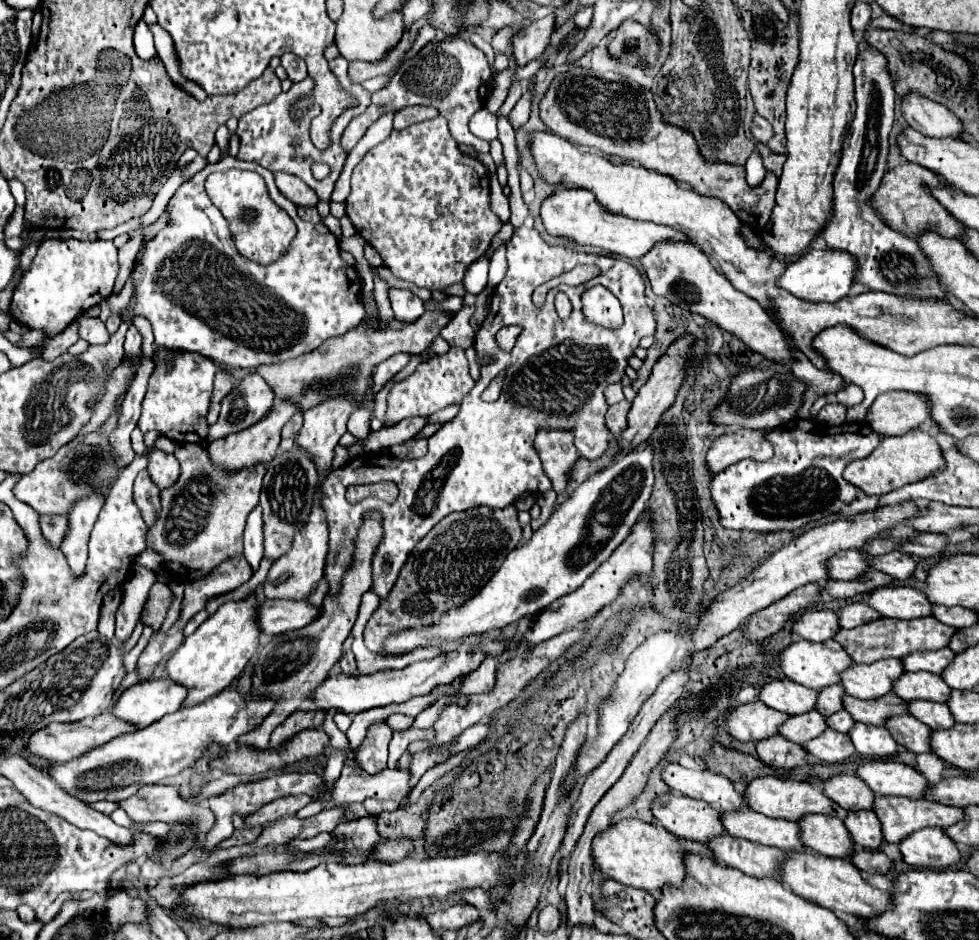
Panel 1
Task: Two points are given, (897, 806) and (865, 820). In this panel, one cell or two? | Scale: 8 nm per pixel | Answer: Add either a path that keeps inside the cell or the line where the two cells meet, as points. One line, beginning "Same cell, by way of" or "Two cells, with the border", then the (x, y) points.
Two cells, with the border (871, 810), (876, 814), (876, 817), (878, 817), (878, 819), (880, 820), (884, 843)

